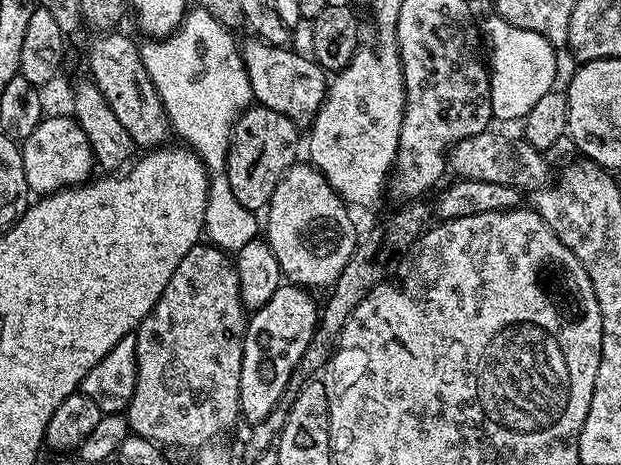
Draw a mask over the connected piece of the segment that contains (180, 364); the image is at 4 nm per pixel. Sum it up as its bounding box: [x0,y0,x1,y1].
[127,242,247,449]

